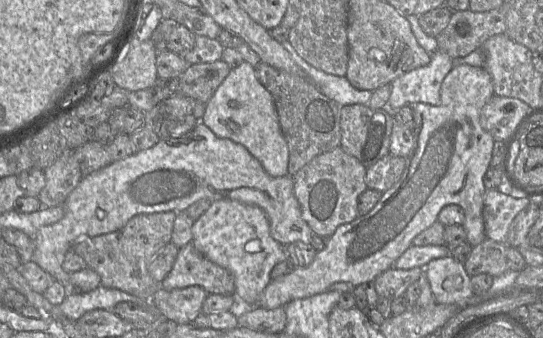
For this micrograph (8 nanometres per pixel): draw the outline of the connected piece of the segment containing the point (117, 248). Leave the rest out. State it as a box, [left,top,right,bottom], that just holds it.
[70,210,176,299]

